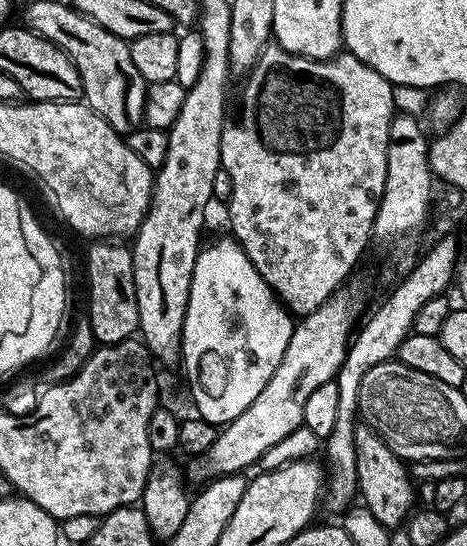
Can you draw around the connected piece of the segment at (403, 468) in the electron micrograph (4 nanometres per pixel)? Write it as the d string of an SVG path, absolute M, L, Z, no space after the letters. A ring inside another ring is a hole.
M365 423L356 427L354 436L356 447L356 475L358 476L358 493L361 504L385 529L397 530L410 520L410 514L416 509L416 485L410 476L407 462L394 453L388 442Z

